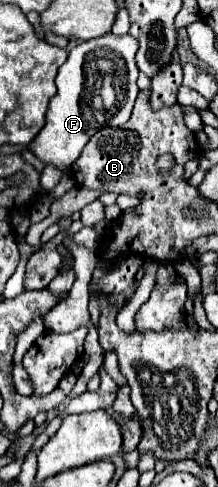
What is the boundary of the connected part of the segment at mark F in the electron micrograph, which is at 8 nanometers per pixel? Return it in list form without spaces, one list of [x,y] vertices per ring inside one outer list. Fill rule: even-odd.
[[[108,32],[100,38],[78,42],[58,70],[58,94],[50,100],[44,128],[28,148],[46,164],[52,162],[62,170],[68,170],[94,132],[106,126],[126,124],[138,98],[138,66],[134,60],[136,50],[138,40],[130,34],[116,36]]]

